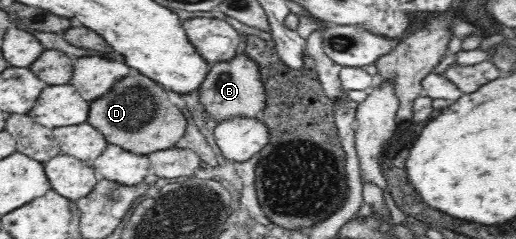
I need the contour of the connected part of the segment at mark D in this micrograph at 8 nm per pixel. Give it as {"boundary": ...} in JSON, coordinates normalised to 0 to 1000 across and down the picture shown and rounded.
{"boundary":[[[271,305],[248,310],[248,318],[233,326],[205,393],[172,423],[167,510],[190,540],[209,598],[248,623],[252,636],[283,649],[289,636],[337,615],[357,552],[366,540],[368,485],[357,464],[349,464],[326,414],[326,381],[302,347]]]}

